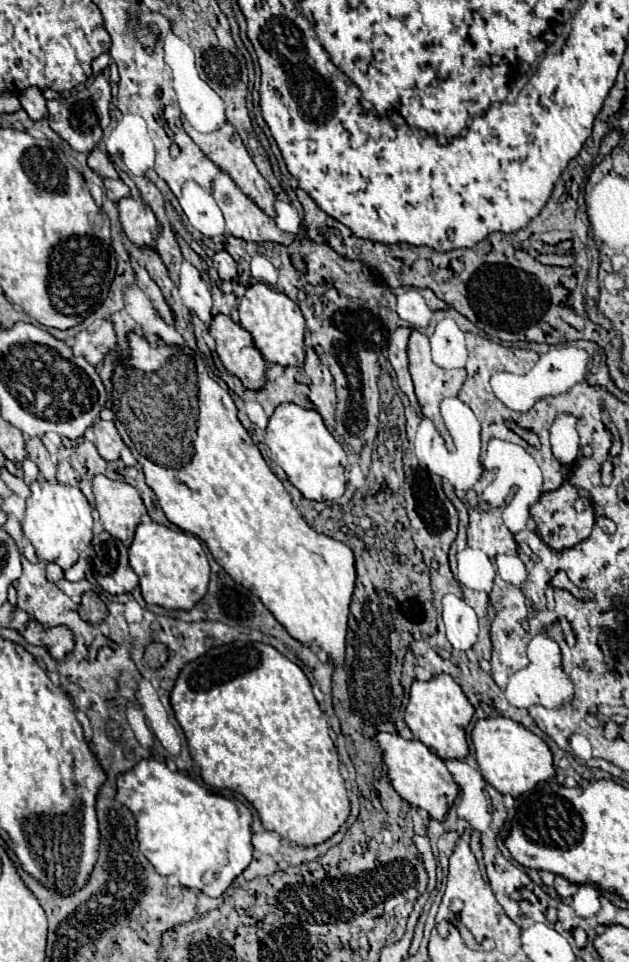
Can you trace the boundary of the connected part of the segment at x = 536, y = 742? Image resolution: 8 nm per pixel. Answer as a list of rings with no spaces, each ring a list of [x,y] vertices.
[[[495,716],[479,720],[471,732],[471,740],[475,746],[481,776],[501,794],[511,794],[513,798],[517,798],[523,792],[533,790],[539,782],[555,778],[549,746],[539,736],[509,718]]]

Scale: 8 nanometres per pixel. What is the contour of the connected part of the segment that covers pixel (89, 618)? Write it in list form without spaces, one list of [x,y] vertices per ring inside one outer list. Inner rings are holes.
[[[89,590],[83,594],[83,600],[79,604],[79,616],[89,624],[99,624],[107,618],[107,606],[93,590]]]

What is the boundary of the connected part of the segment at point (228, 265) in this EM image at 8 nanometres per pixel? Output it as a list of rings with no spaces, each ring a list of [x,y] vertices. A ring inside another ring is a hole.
[[[225,250],[217,252],[211,260],[213,260],[213,268],[217,270],[221,280],[233,280],[237,276],[237,264]]]

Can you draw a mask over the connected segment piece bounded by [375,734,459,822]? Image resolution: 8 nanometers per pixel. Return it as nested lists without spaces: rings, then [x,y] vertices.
[[[379,734],[375,738],[379,740],[379,746],[383,748],[383,760],[387,764],[387,774],[389,774],[391,784],[397,790],[397,794],[411,806],[421,808],[431,818],[443,822],[447,818],[447,812],[453,806],[455,798],[459,796],[459,786],[455,784],[445,762],[439,756],[435,756],[419,740],[413,740],[413,742],[403,740],[399,734]]]

